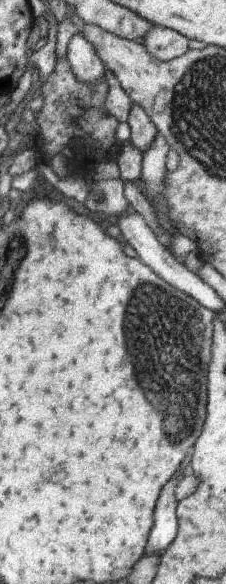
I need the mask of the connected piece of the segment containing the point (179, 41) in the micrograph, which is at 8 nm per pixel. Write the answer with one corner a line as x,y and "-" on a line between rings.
151,25
142,36
142,45
152,57
168,61
187,52
187,40
188,38
176,30

